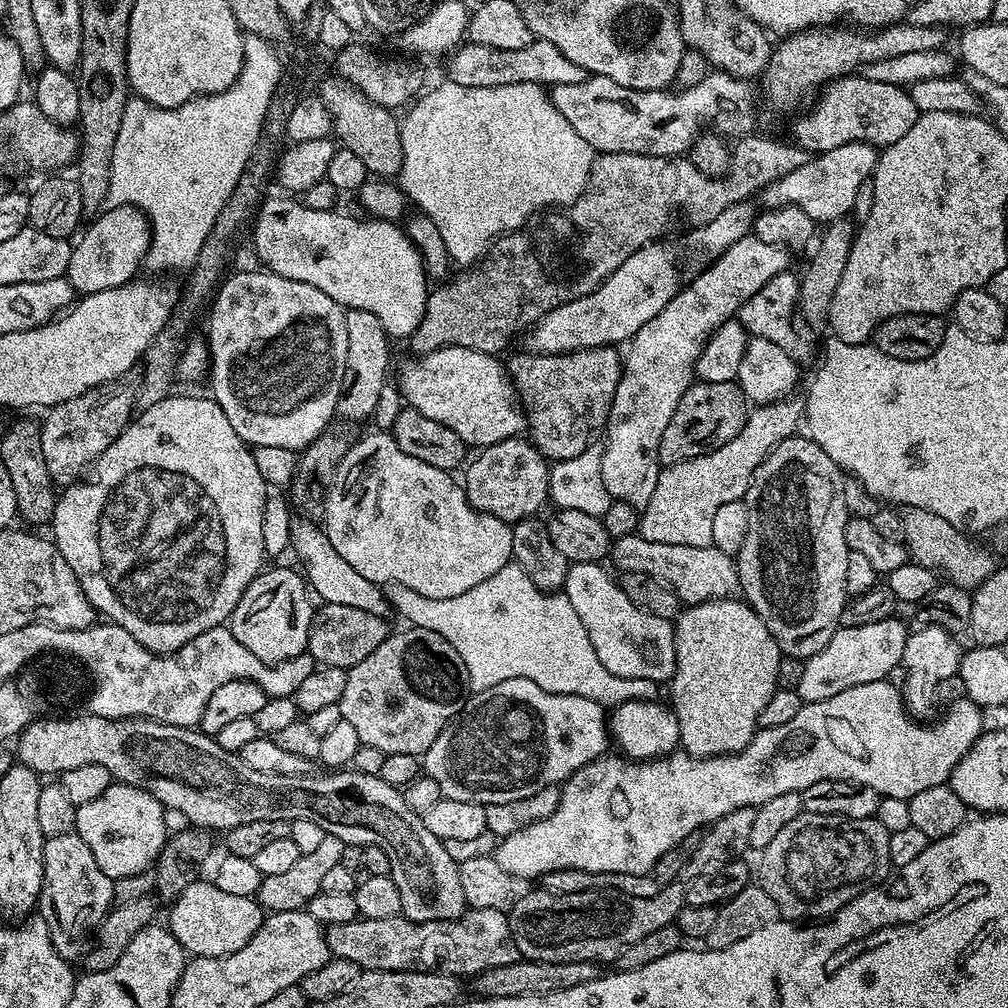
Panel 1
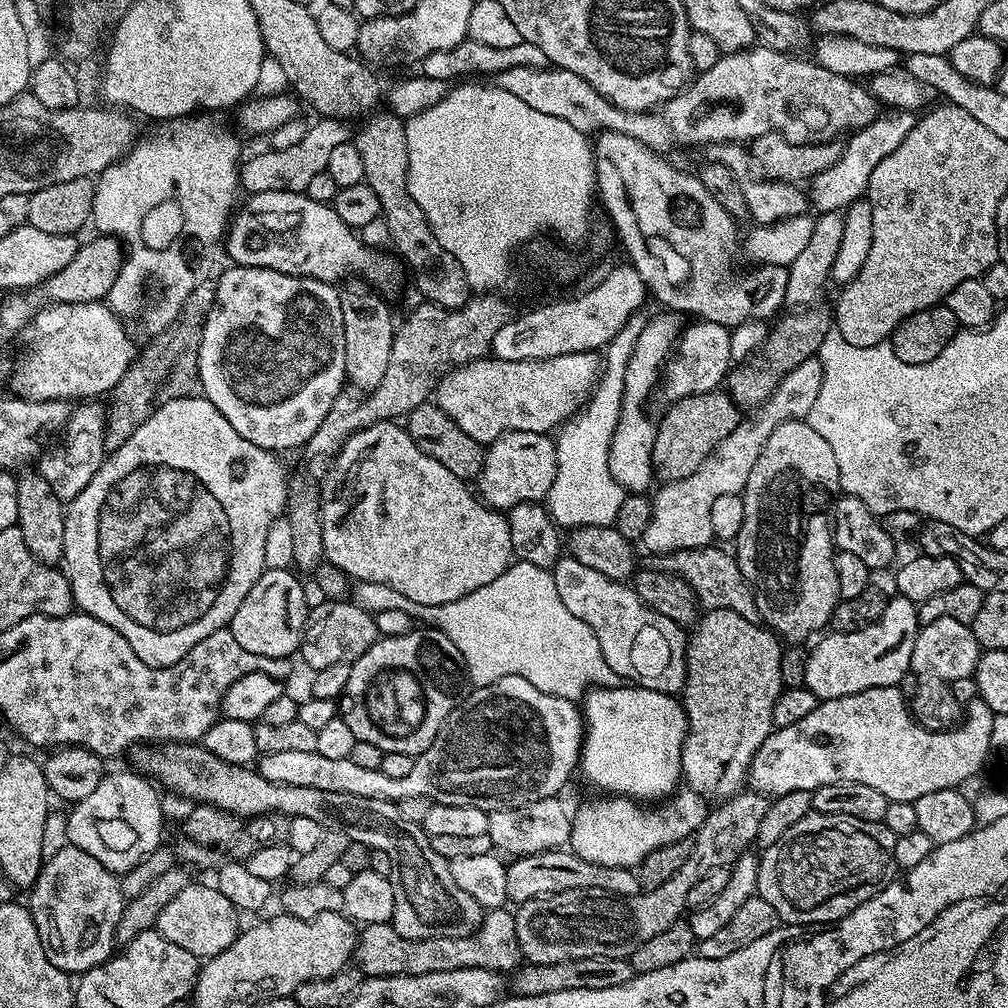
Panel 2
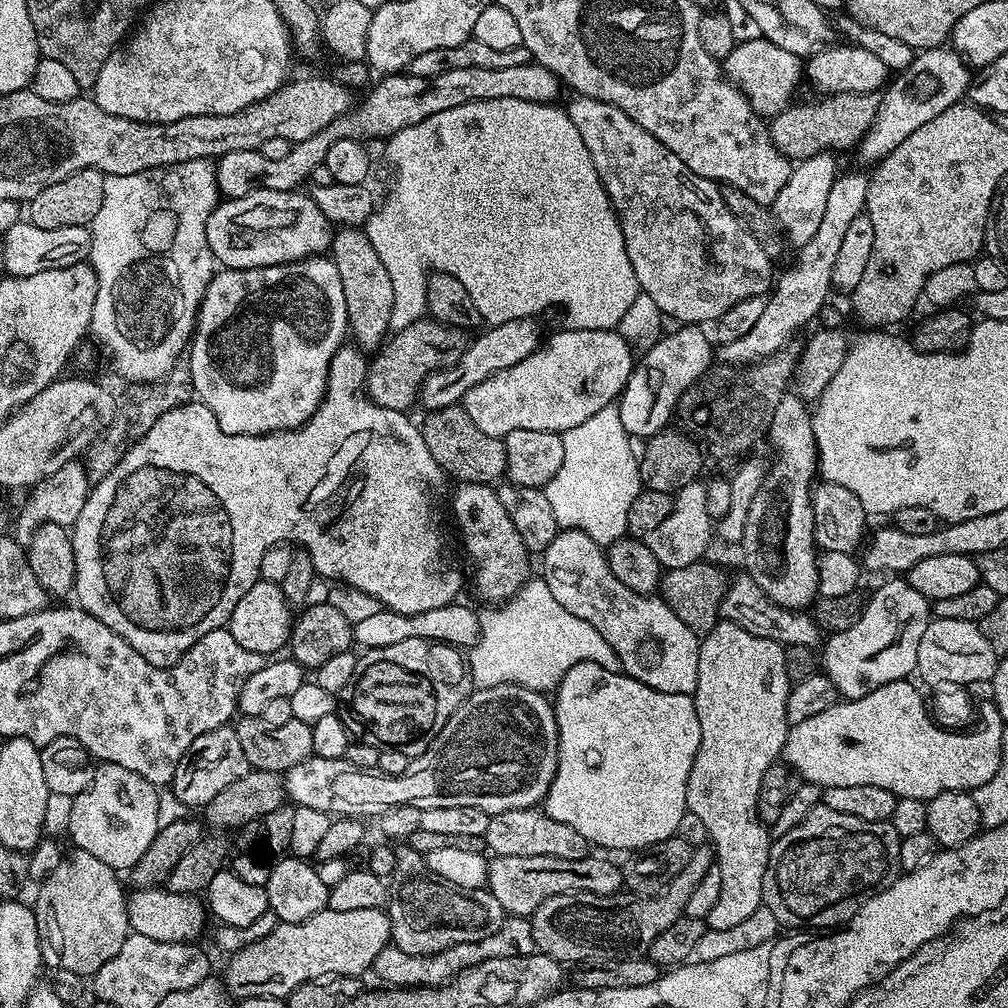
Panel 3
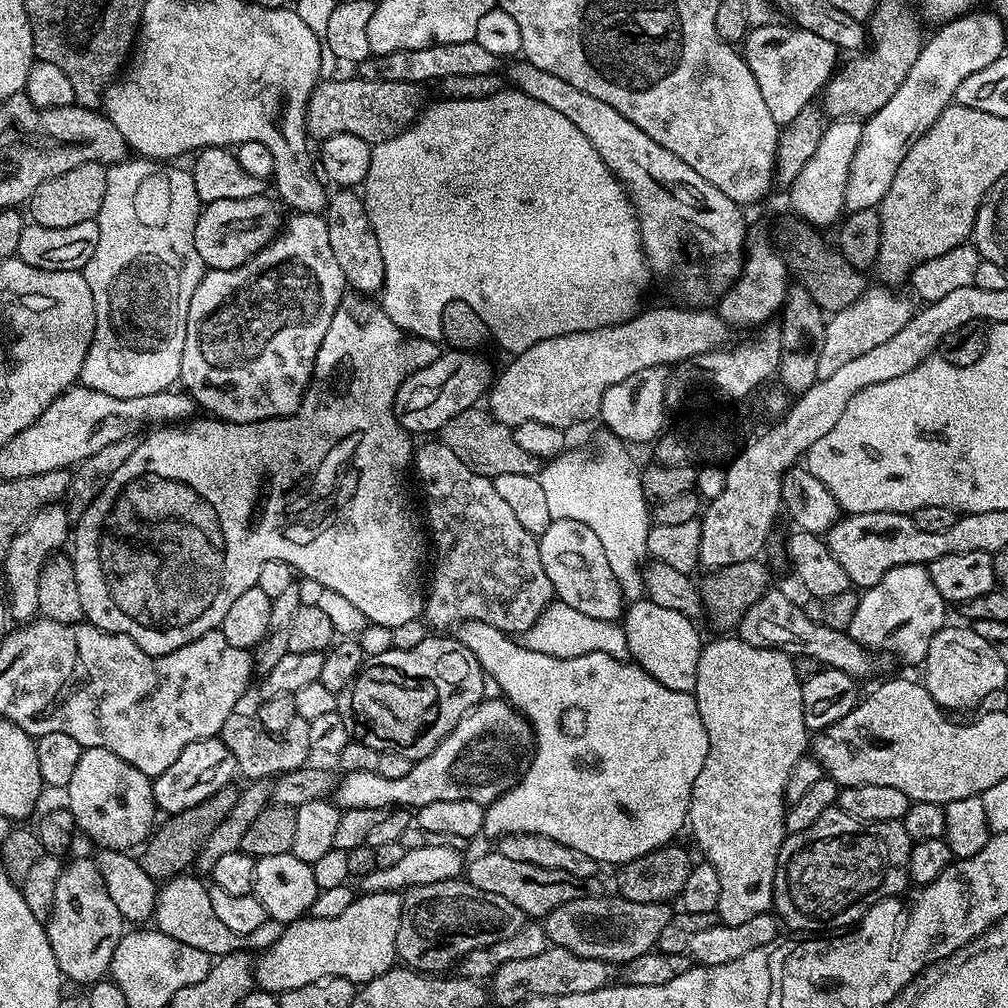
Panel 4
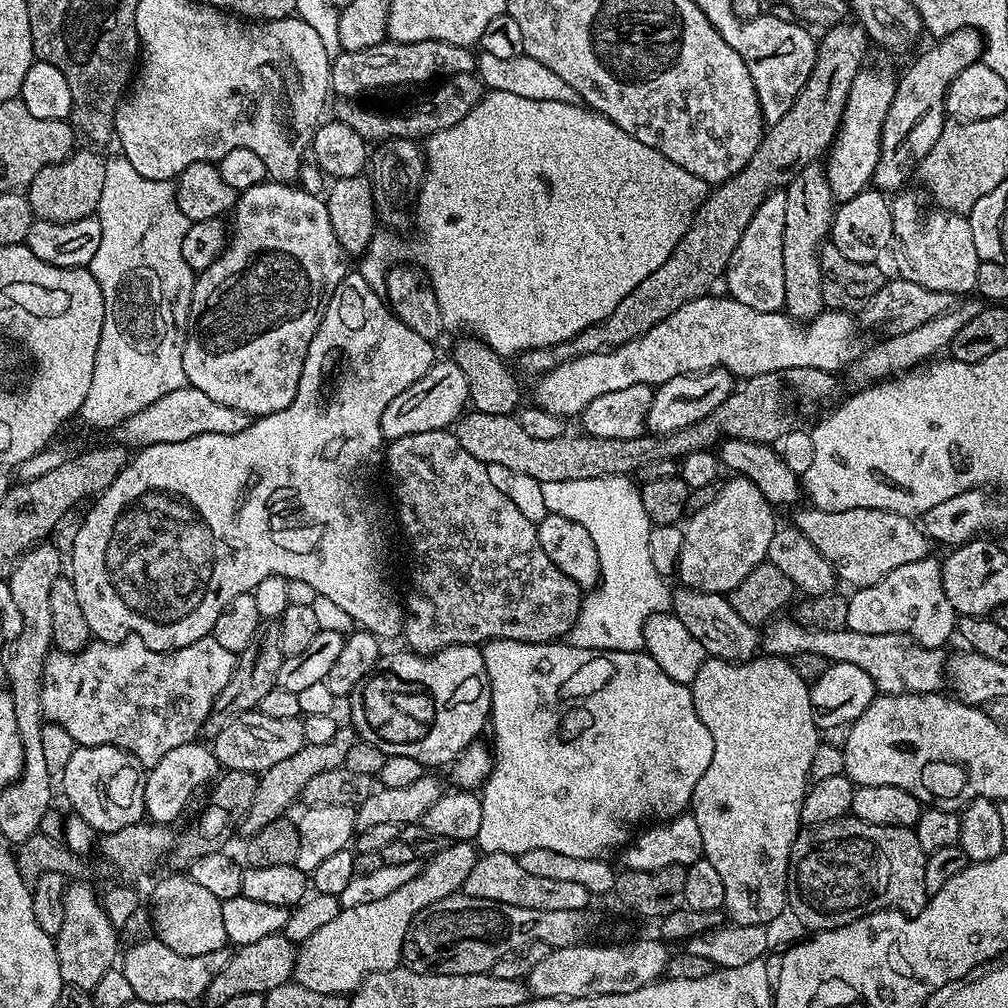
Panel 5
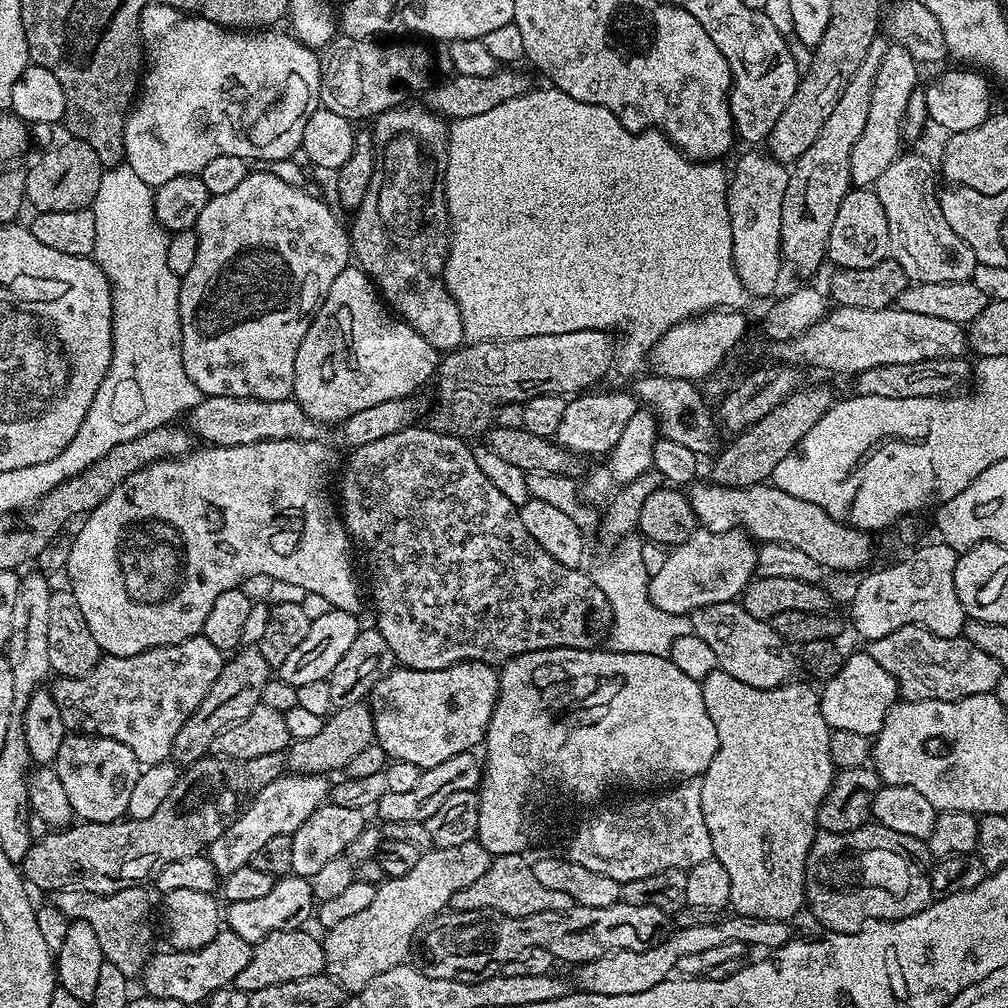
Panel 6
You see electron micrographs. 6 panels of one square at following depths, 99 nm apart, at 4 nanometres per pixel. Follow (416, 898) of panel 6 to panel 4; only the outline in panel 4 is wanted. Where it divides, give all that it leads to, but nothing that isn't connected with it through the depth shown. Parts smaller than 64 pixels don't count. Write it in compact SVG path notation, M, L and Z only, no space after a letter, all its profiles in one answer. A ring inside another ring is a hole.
M364 892L357 895L353 903L334 918L318 918L309 915L307 918L289 923L284 929L282 938L259 953L254 964L255 987L279 994L286 990L294 990L298 986L310 986L310 982L318 982L322 978L331 976L346 978L351 984L363 986L368 981L386 974L398 960L396 939L398 922L402 918L401 897L400 892Z

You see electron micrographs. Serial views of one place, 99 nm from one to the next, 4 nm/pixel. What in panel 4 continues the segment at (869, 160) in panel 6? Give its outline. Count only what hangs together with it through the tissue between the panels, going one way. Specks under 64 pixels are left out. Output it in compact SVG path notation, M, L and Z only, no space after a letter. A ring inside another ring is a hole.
M856 118L833 119L824 129L818 150L814 150L806 166L802 166L802 172L787 189L791 211L817 230L825 230L841 219L850 162L854 162L854 150L858 150L861 127L861 121Z

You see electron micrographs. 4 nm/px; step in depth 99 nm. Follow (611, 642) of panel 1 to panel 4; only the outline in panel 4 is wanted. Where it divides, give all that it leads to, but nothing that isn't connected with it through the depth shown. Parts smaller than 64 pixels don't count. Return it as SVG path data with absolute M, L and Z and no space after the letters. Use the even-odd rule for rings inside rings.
M552 519L538 539L542 566L553 583L557 601L599 620L616 622L621 619L620 611L624 608L626 597L618 578L610 570L601 539L594 531L582 522ZM636 598L629 604L632 605L622 619L629 657L642 670L662 682L662 686L679 692L695 693L702 639L699 630L692 625L695 624L693 617L678 614L678 610L666 610L666 606L658 606L647 598Z

